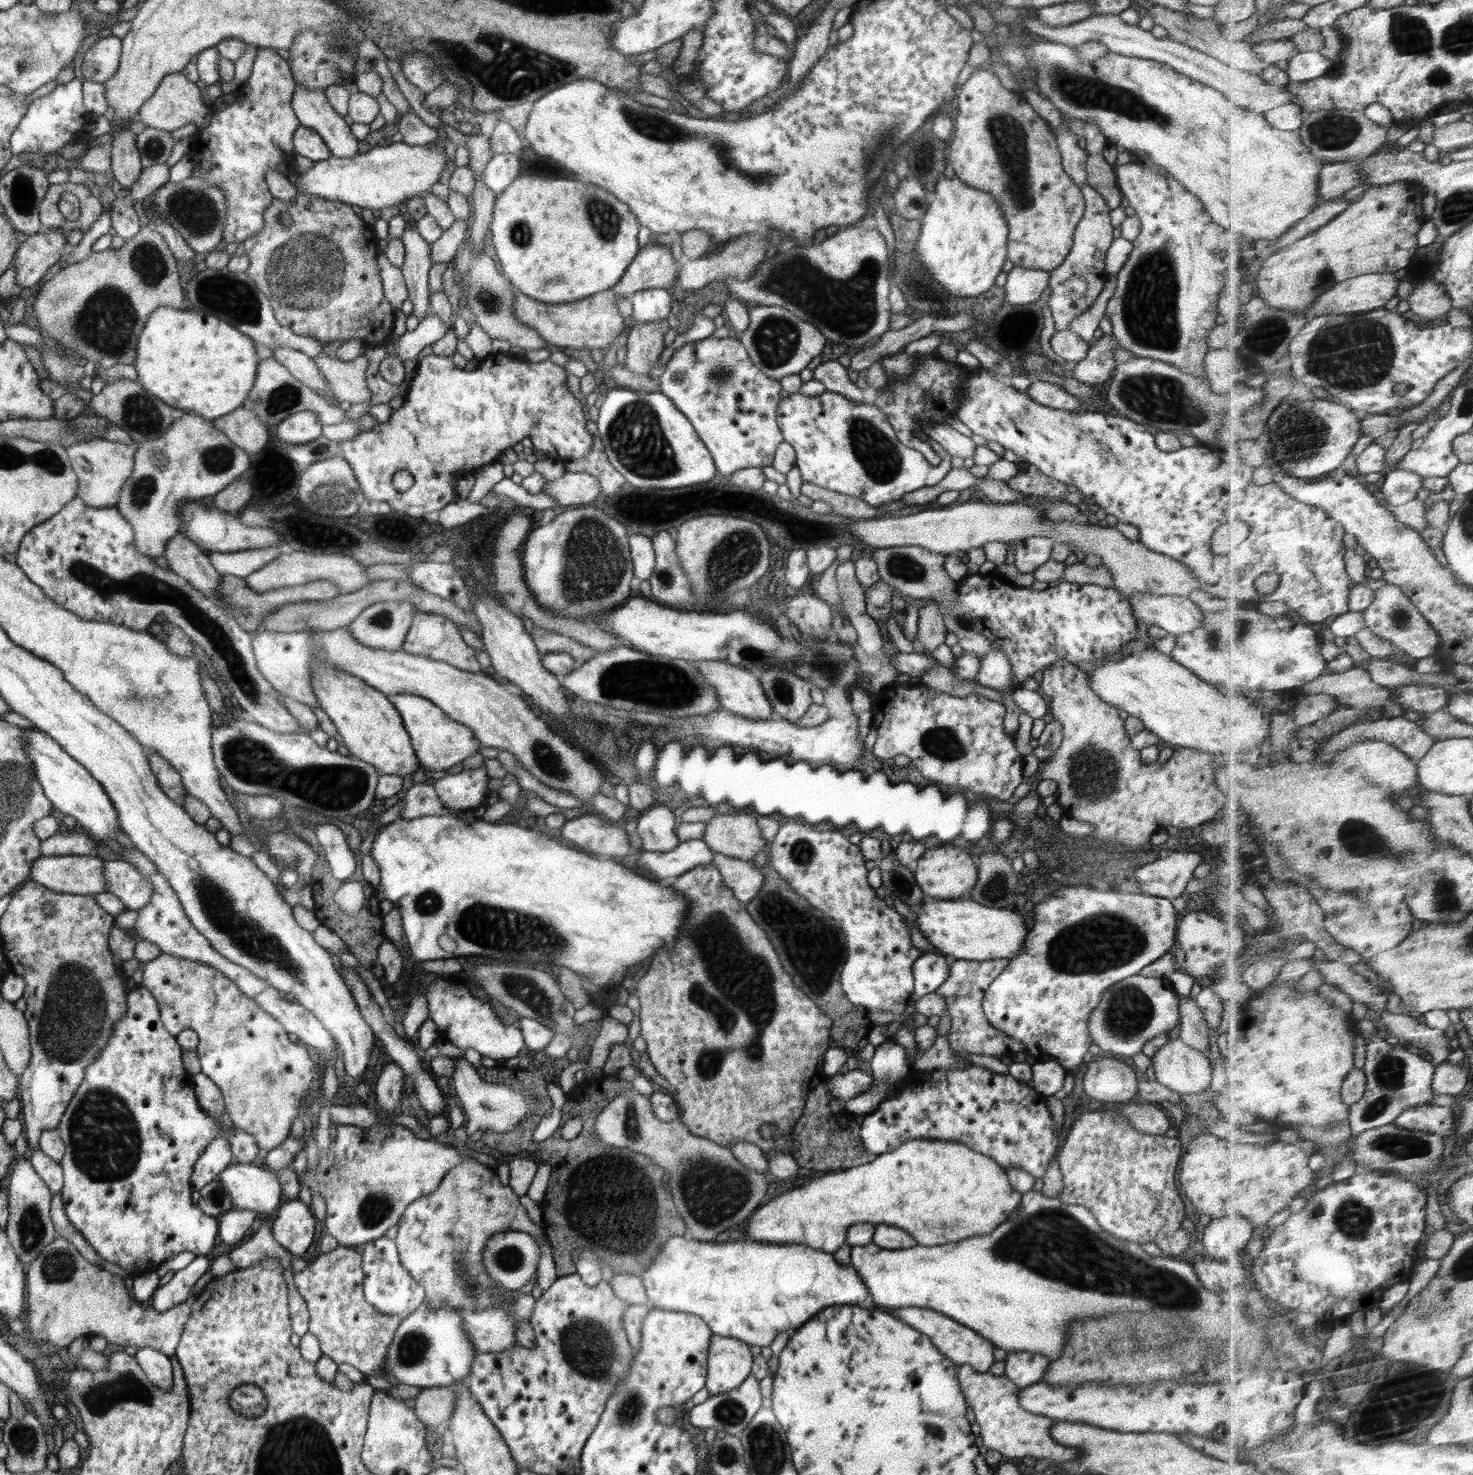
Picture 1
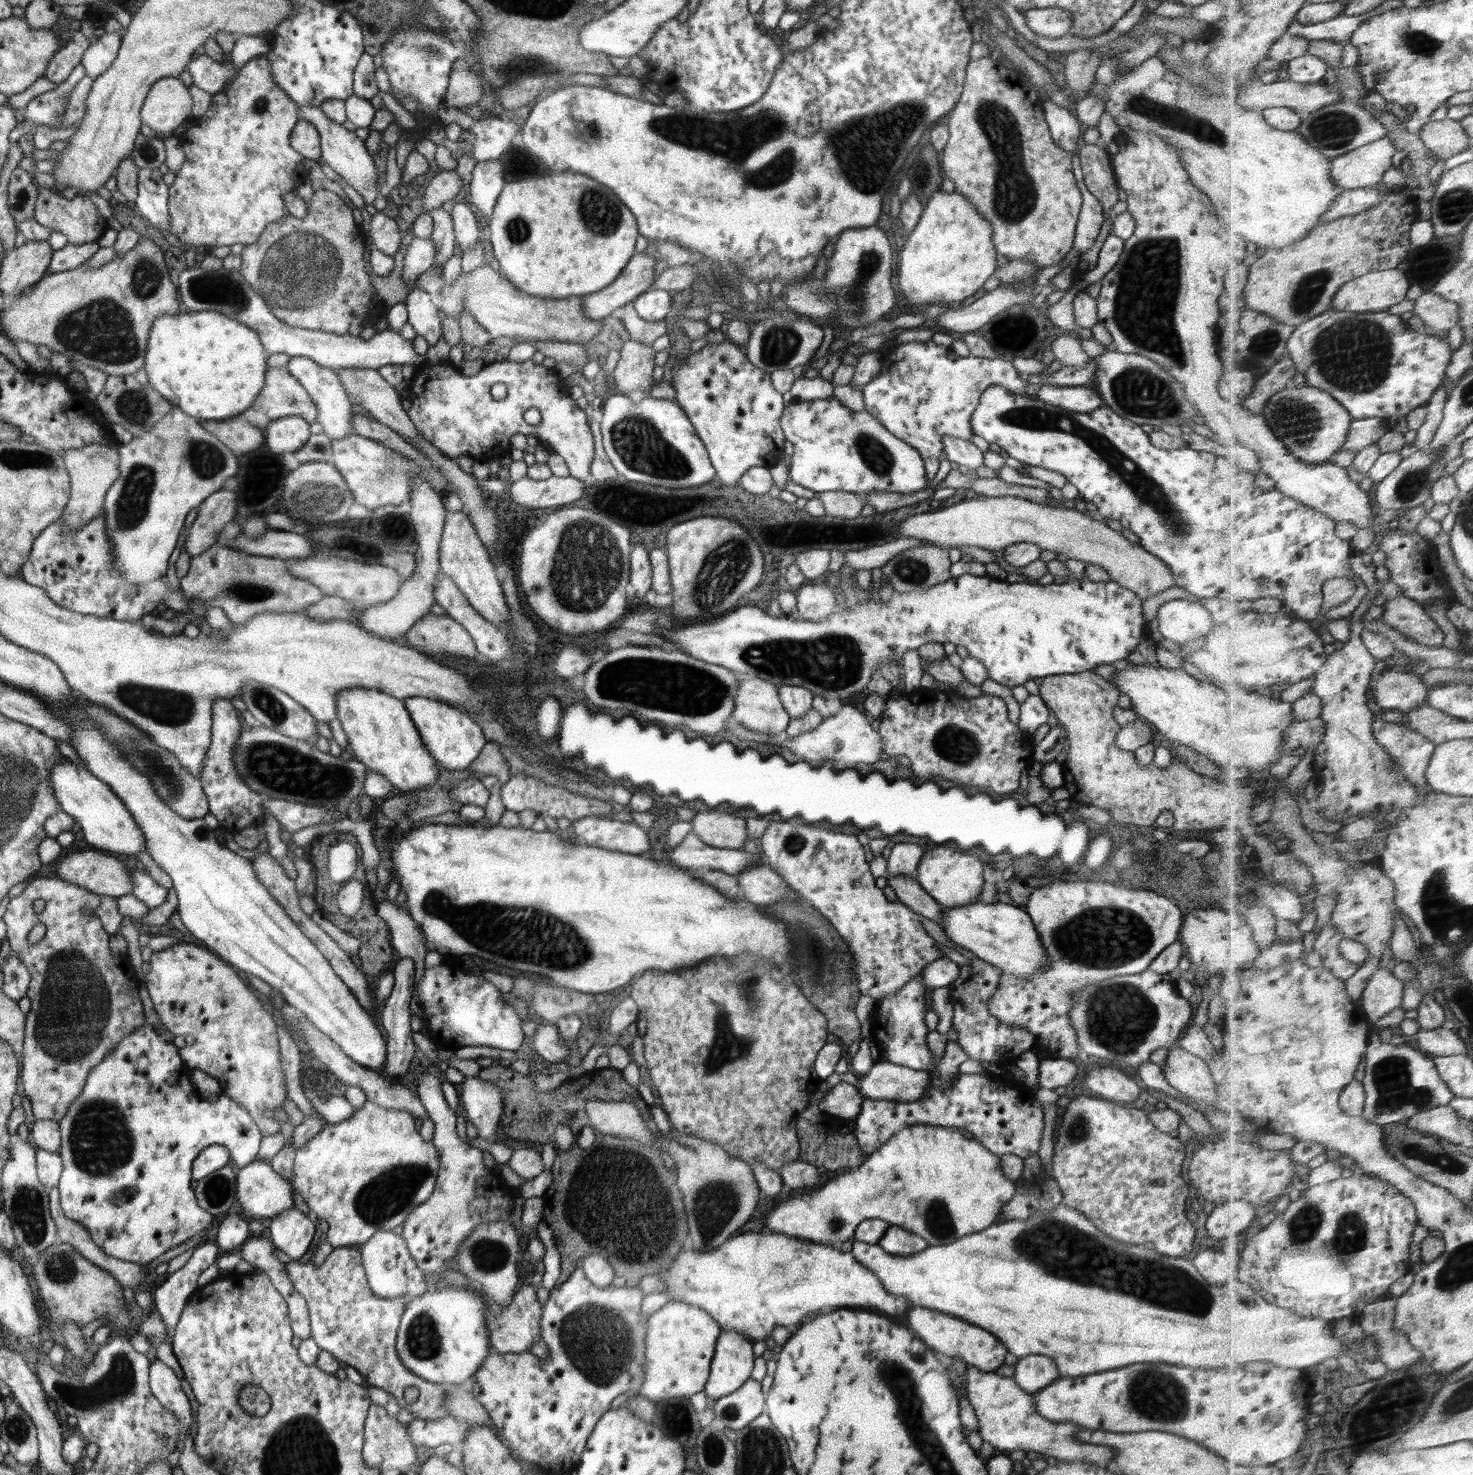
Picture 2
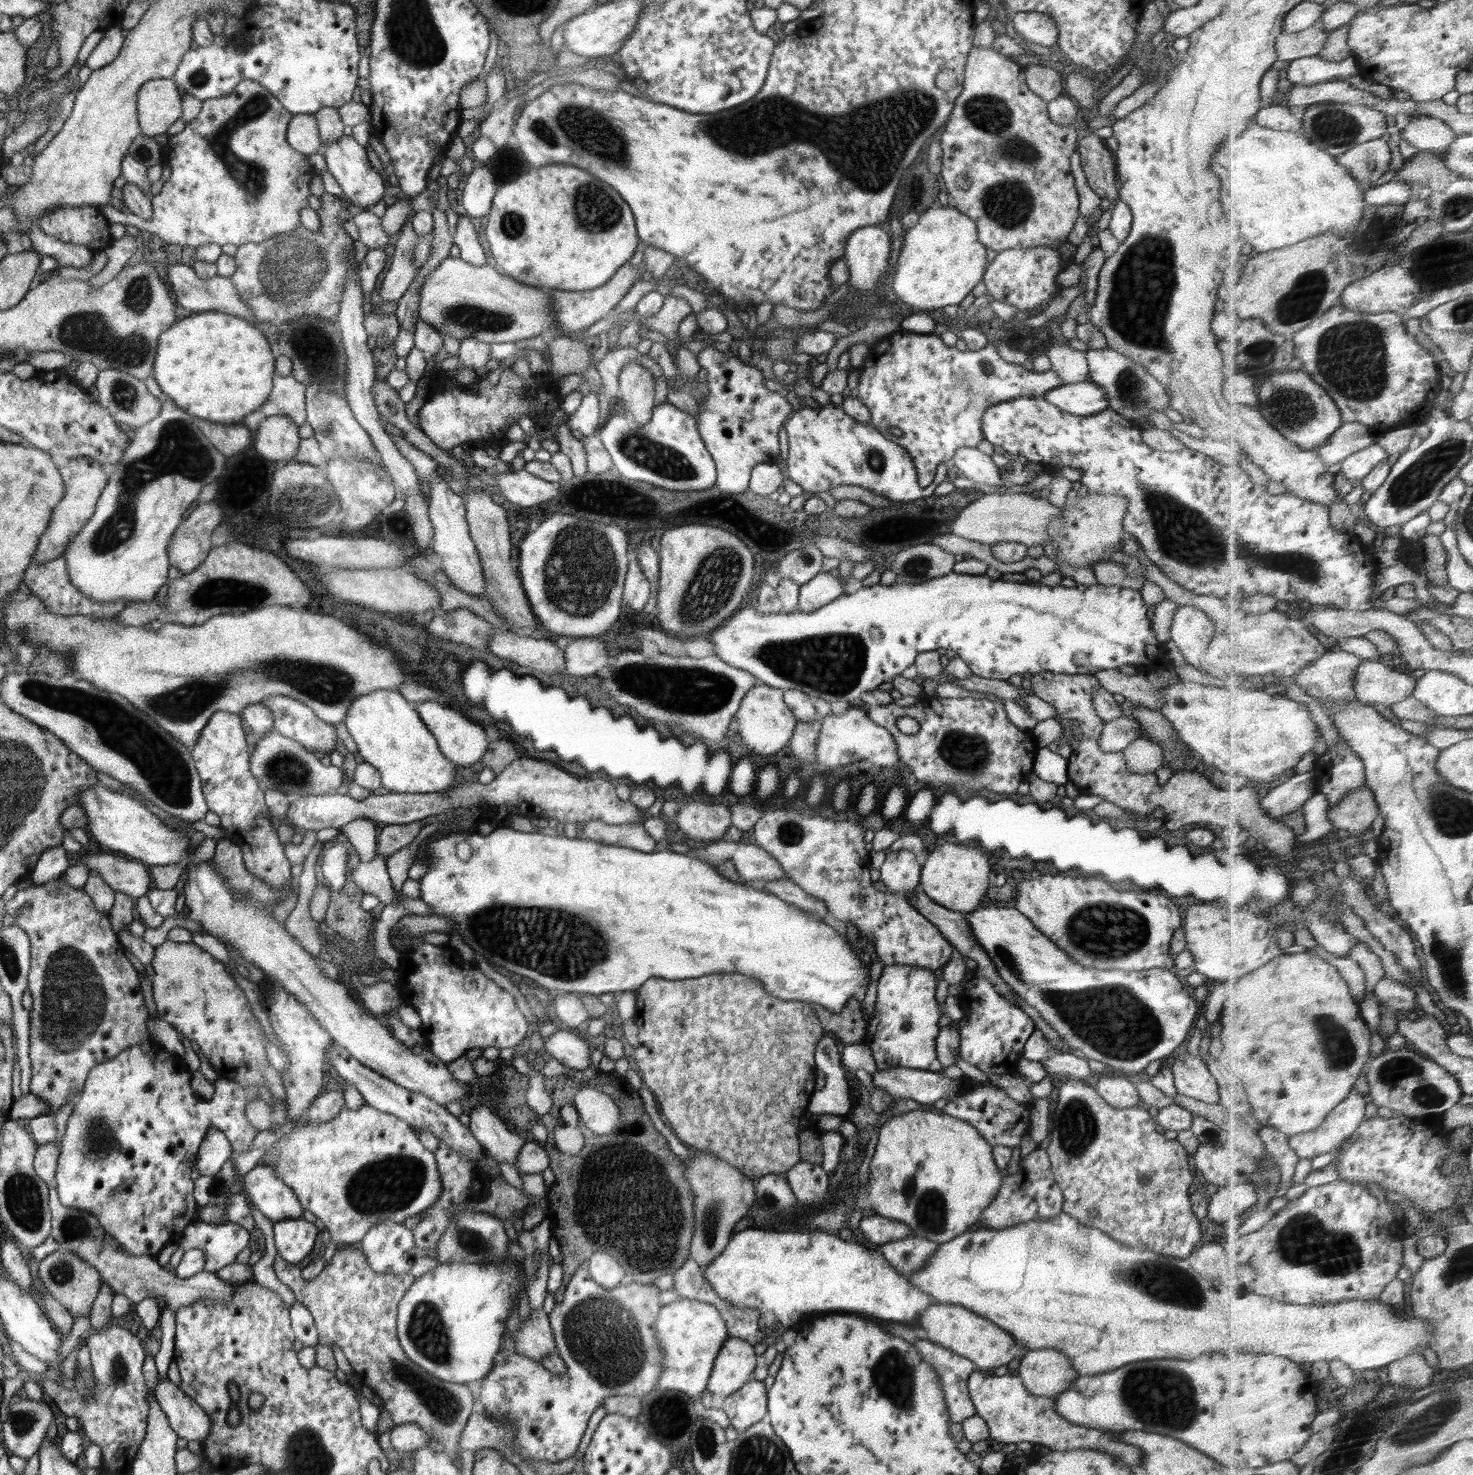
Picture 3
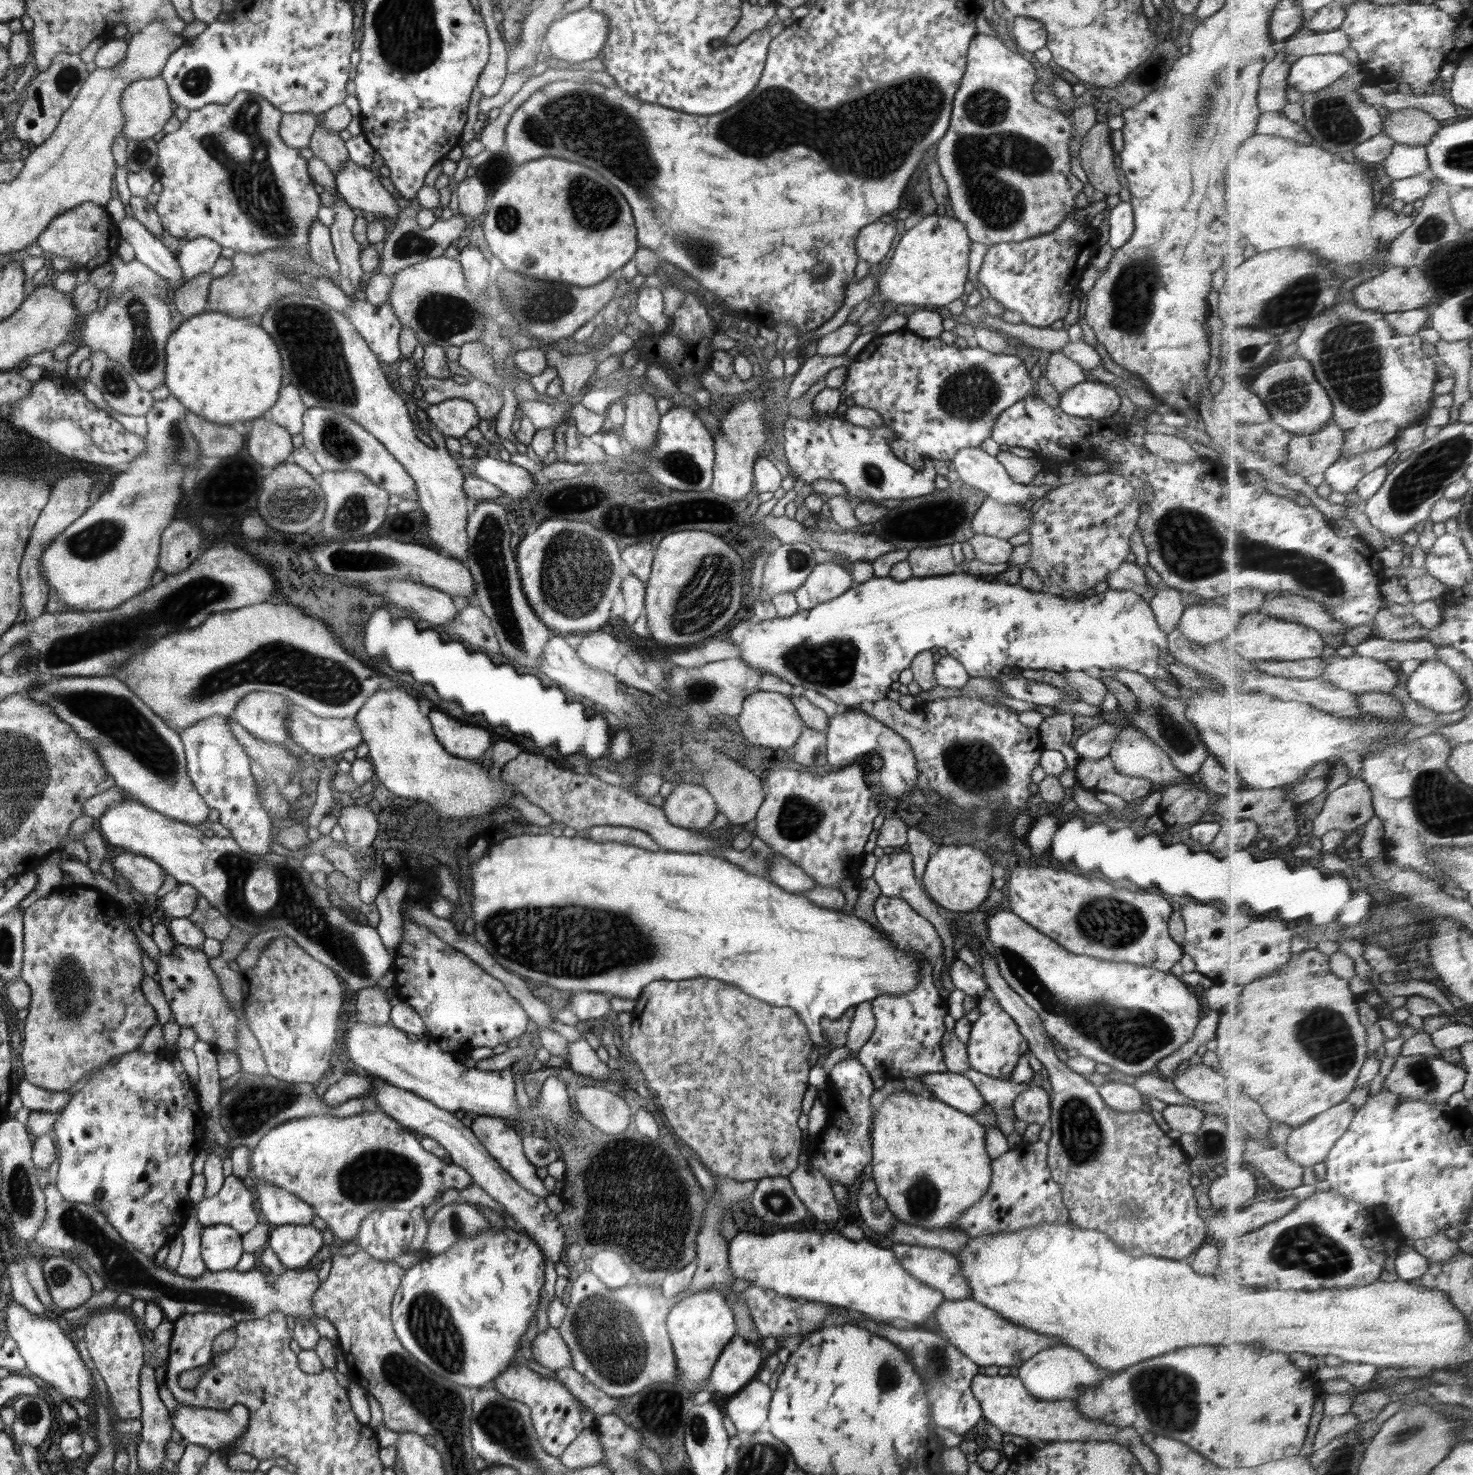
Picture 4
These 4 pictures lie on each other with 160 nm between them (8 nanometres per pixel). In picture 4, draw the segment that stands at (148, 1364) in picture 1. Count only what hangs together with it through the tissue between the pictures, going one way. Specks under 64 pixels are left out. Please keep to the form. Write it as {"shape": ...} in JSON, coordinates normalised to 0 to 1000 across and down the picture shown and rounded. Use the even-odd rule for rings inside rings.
{"shape":[[[120,951],[118,960],[116,960],[117,968],[126,975],[128,978],[136,980],[144,984],[151,983],[155,981],[162,974],[168,971],[170,959],[164,952],[160,952],[155,956],[139,955]]]}

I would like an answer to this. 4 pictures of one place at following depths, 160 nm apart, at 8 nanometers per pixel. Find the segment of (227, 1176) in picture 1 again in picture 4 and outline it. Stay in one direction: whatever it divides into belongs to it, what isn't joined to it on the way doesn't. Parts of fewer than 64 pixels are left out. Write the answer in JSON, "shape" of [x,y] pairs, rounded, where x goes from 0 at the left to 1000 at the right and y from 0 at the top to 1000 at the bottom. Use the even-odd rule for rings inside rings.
{"shape":[[[180,800],[175,801],[174,807],[175,810],[175,821],[181,825],[181,828],[184,832],[196,829],[211,830],[212,825],[214,824],[213,820],[209,818],[208,815],[204,814],[204,812]]]}

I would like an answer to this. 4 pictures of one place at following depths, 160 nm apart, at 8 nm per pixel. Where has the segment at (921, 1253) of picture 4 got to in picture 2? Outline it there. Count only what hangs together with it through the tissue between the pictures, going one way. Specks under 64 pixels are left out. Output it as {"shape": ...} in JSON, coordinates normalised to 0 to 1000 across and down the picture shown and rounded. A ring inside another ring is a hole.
{"shape":[[[605,831],[595,842],[602,849],[611,852],[618,852],[627,847],[631,843],[623,837],[614,834],[611,831]]]}

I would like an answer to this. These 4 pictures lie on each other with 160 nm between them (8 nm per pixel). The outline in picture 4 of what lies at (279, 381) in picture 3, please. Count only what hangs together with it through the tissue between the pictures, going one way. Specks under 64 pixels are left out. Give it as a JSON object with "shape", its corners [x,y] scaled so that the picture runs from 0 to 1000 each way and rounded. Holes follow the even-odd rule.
{"shape":[[[196,260],[190,263],[190,270],[182,279],[181,283],[200,296],[205,293],[206,281],[208,277],[202,264]]]}

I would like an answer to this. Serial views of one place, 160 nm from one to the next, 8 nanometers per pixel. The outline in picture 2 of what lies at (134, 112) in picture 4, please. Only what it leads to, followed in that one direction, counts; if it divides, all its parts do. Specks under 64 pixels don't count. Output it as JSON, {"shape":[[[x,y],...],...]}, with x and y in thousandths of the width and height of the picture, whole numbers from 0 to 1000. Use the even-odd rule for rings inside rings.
{"shape":[[[119,52],[107,54],[100,62],[95,77],[96,83],[107,90],[115,91],[130,81],[130,66]]]}

